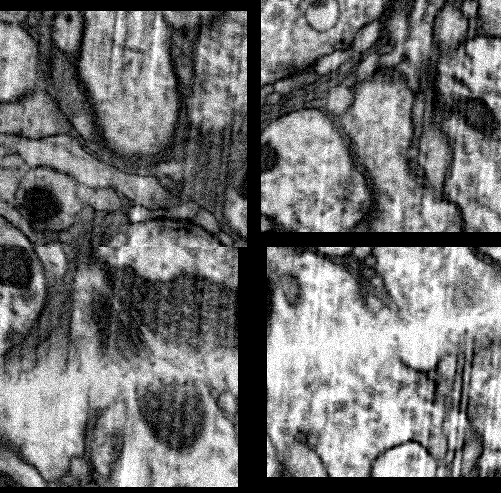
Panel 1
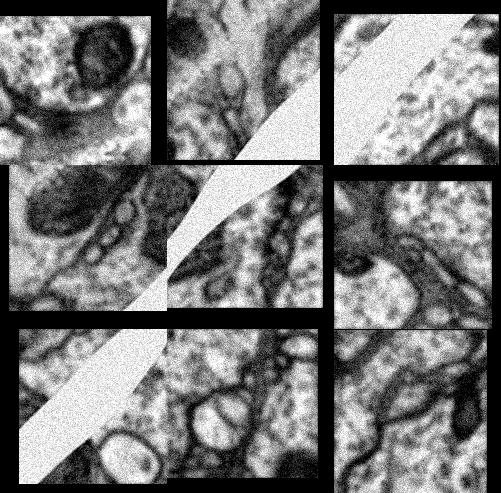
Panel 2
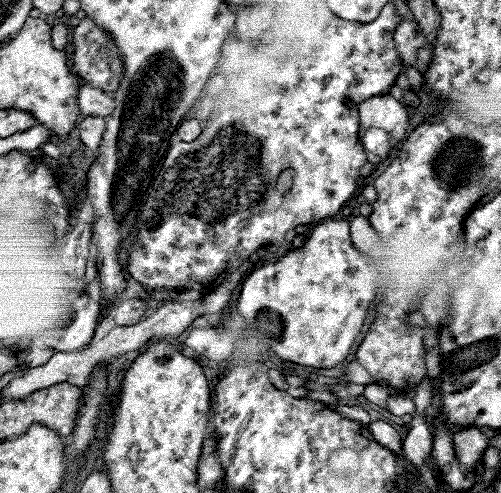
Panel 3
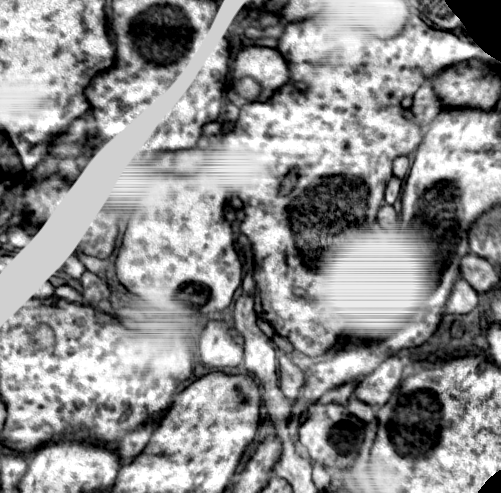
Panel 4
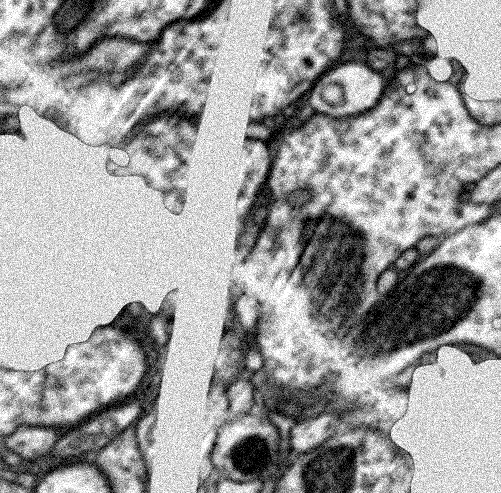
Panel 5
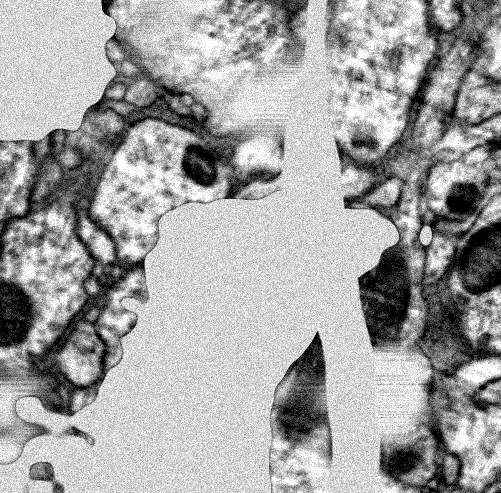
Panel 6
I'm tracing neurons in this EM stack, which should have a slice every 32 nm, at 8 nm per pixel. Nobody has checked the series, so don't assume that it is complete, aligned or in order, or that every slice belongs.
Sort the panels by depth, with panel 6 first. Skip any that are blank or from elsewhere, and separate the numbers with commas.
6, 4, 3, 2, 1, 5

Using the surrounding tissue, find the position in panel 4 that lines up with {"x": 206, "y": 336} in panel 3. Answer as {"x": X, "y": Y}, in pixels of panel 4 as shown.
{"x": 228, "y": 348}

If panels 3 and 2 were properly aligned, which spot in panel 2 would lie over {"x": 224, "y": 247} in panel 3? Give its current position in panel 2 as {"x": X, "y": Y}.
{"x": 253, "y": 213}

